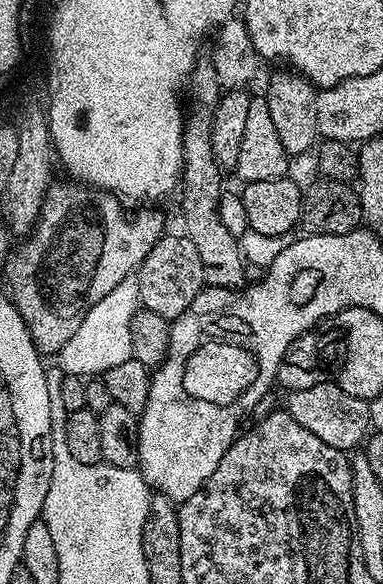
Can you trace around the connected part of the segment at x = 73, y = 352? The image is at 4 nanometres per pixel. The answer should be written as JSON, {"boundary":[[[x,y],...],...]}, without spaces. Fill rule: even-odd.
{"boundary":[[[136,278],[124,279],[110,291],[105,291],[102,301],[91,307],[79,325],[74,337],[67,341],[57,354],[57,361],[64,374],[93,377],[103,375],[107,369],[115,368],[132,358],[131,339],[121,339],[121,327],[131,331],[131,321],[140,310],[140,297]]]}

